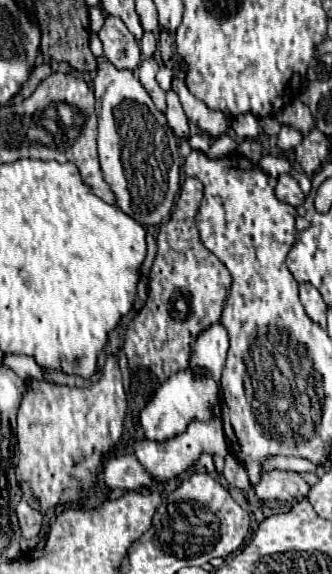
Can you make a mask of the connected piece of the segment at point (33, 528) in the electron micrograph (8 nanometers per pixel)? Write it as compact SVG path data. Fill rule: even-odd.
M22 500L16 506L16 514L18 514L18 522L20 522L20 528L22 528L22 536L24 538L34 538L34 536L40 534L42 516L40 516L38 510L32 510L26 500Z

